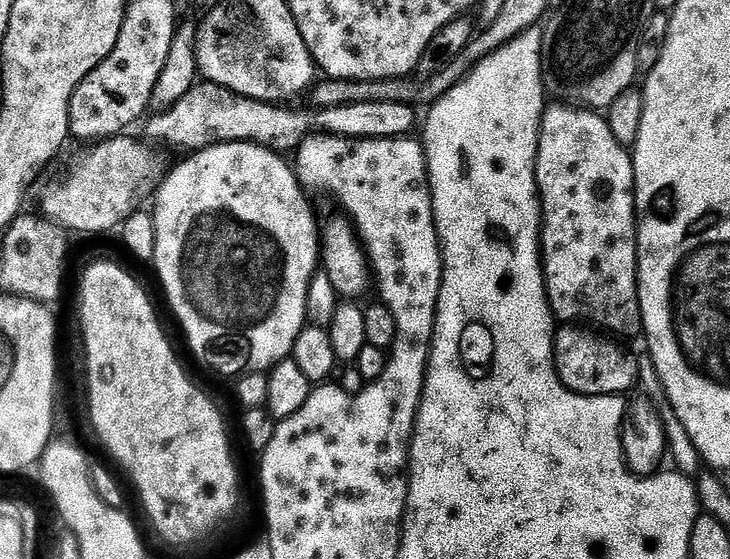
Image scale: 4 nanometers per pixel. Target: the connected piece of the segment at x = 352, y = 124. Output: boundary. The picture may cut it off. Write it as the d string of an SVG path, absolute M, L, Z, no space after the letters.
M197 82L192 89L174 107L154 118L148 126L148 132L156 140L166 140L187 150L210 148L214 144L260 144L277 154L292 154L300 147L307 136L317 130L327 130L332 134L347 136L354 140L391 140L404 138L416 124L417 110L411 103L398 102L360 102L358 104L340 105L337 108L316 108L312 112L296 113L288 106L277 106L267 100L252 100L248 96L239 96L229 88L223 88L211 82Z

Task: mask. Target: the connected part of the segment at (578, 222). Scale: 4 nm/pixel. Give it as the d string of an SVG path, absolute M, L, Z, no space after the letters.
M549 103L540 119L540 141L536 155L536 191L540 194L542 209L542 263L544 266L544 285L548 291L548 305L552 307L552 315L560 322L588 322L593 320L601 329L620 336L640 336L644 327L644 319L640 313L640 286L636 274L638 259L638 229L636 227L636 179L632 169L632 158L629 149L622 147L618 138L610 134L607 119L599 111L589 110L583 106L573 106L571 103Z

